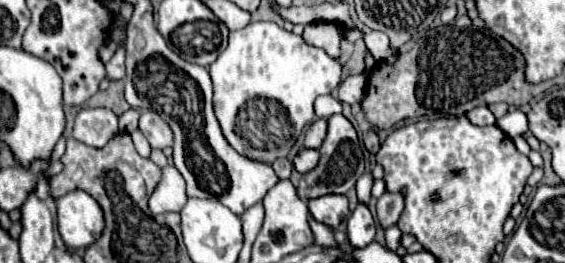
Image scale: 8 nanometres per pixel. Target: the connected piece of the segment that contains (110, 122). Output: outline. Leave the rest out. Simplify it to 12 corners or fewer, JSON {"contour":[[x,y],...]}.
{"contour":[[108,109],[78,113],[72,137],[102,147],[118,133]]}

